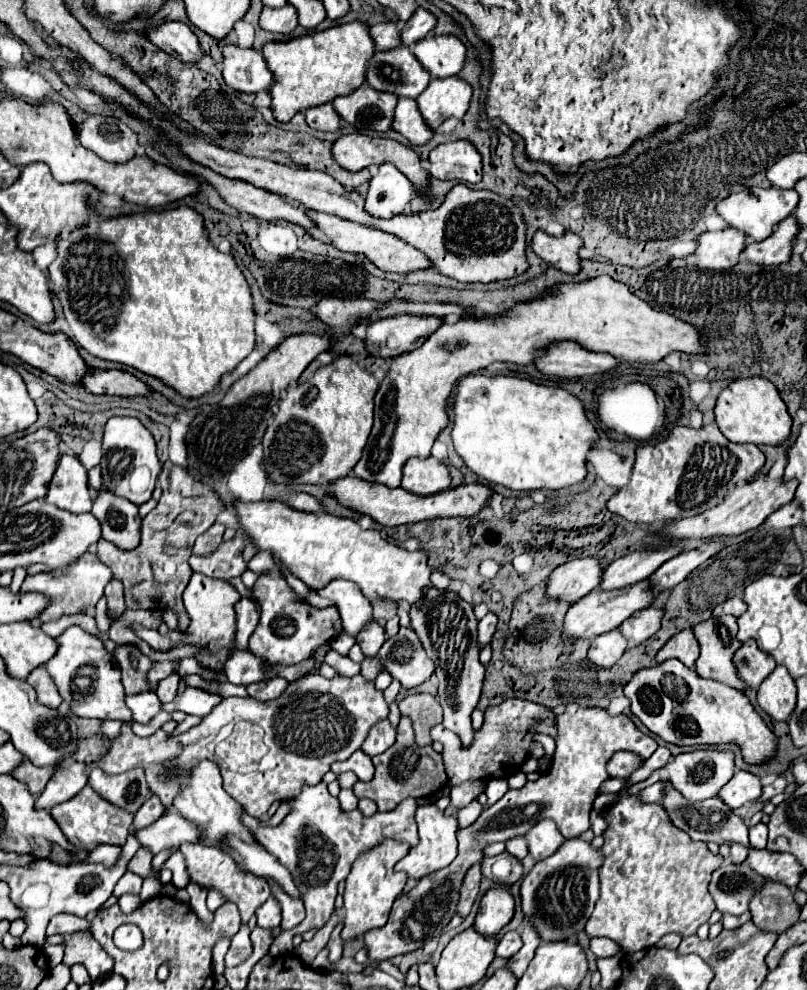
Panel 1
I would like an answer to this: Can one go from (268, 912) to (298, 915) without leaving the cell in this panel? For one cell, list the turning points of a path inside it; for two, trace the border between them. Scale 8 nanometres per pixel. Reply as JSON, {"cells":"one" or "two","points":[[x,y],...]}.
{"cells":"two","points":[[271,895],[274,895],[276,897],[276,900],[278,900],[281,906],[282,923],[280,924],[280,926]]}

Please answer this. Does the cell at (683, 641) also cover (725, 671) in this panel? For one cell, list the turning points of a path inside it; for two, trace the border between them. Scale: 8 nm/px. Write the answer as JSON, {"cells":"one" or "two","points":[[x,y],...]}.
{"cells":"two","points":[[693,629],[693,633],[695,634],[696,640],[698,640],[700,647],[699,658],[696,660],[695,669]]}

